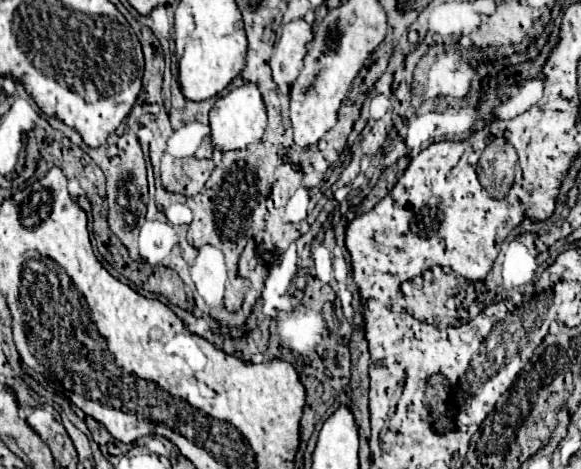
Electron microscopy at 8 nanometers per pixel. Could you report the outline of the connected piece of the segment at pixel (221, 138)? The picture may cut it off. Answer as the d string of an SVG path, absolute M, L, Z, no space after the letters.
M245 82L243 86L221 96L209 112L209 126L211 126L213 148L221 152L247 148L249 144L259 142L267 126L267 114L265 114L265 104L261 100L261 92L257 90L257 86L251 82Z

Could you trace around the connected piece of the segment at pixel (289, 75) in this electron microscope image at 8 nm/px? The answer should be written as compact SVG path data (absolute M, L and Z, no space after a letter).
M303 18L283 26L281 38L271 56L271 74L279 88L289 88L295 82L303 68L303 58L311 40L311 24L307 24Z

